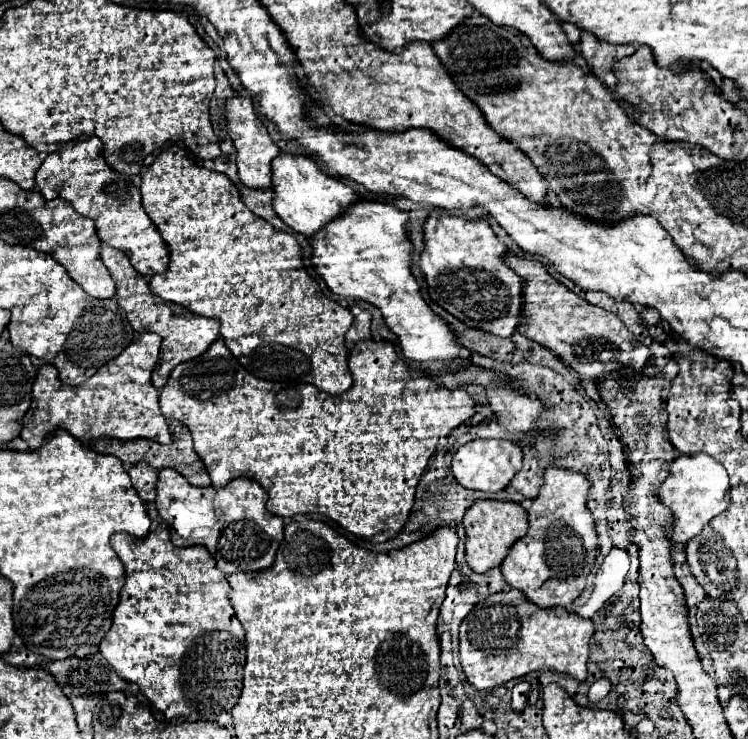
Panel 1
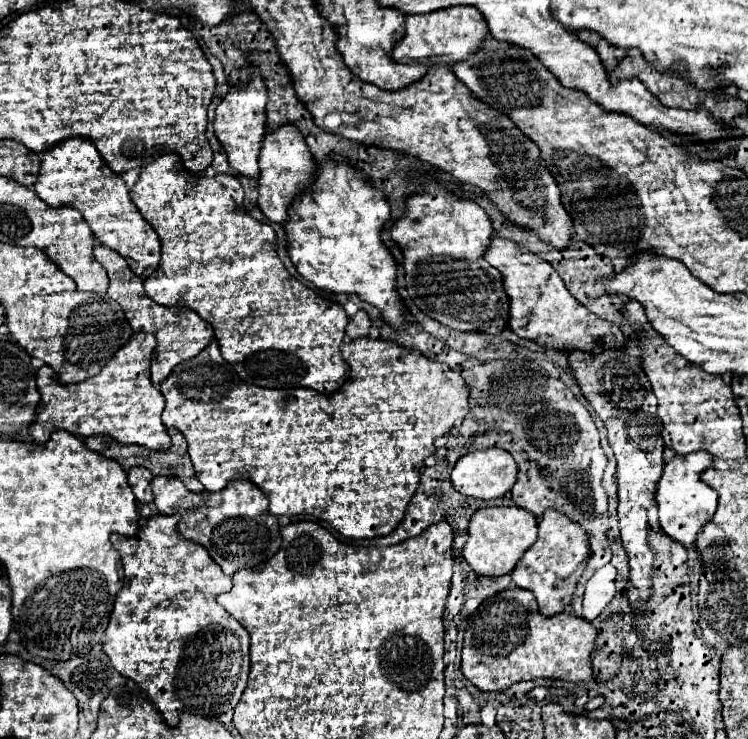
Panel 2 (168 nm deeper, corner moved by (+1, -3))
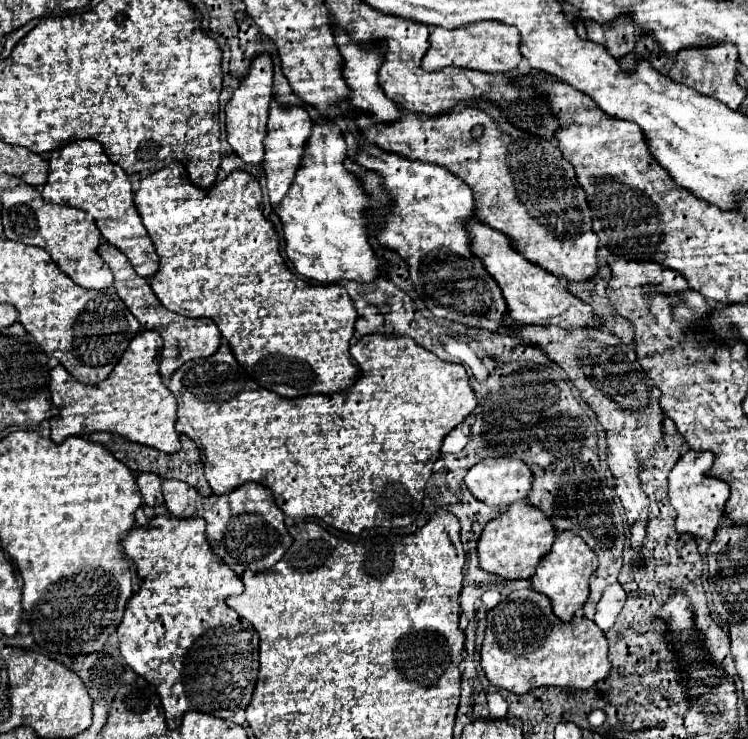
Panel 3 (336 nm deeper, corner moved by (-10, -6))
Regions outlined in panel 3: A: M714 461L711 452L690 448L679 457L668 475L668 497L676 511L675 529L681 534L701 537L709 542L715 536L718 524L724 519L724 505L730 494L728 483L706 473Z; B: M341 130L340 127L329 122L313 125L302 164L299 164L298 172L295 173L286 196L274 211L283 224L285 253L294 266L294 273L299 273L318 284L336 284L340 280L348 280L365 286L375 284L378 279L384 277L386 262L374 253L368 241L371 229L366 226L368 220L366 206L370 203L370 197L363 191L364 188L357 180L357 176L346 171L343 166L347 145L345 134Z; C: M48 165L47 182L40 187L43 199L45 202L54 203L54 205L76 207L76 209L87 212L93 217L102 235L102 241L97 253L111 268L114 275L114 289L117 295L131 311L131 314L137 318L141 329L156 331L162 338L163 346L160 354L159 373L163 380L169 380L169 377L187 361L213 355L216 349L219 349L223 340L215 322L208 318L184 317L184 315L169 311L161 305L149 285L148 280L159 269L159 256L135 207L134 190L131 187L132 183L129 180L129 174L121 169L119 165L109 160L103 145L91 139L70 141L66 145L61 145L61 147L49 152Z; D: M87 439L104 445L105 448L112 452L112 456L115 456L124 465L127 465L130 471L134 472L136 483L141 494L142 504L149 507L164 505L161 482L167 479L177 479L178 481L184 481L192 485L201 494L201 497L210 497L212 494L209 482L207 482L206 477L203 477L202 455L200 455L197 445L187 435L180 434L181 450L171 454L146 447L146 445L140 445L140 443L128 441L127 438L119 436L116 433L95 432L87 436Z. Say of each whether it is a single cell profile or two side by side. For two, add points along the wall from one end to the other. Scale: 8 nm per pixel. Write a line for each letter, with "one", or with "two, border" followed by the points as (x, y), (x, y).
A: one
B: one
C: two, border (102, 241), (116, 246), (124, 254), (134, 271), (147, 280)
D: two, border (135, 475), (138, 472), (148, 471), (154, 472), (162, 479)

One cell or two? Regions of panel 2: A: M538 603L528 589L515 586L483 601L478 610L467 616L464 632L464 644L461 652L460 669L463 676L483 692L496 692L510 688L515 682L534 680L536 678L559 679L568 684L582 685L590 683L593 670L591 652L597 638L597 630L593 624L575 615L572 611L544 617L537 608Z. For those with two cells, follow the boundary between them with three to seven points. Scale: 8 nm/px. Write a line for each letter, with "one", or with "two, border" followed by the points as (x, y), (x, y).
A: one

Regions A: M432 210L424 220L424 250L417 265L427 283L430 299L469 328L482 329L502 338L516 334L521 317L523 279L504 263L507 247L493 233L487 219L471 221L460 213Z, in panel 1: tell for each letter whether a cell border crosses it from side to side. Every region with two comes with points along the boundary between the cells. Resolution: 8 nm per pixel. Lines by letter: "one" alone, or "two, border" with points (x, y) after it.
A: one

